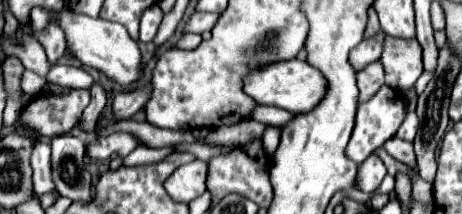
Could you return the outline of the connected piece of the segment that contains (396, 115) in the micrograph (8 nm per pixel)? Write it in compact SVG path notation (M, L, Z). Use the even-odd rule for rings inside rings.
M382 85L380 91L378 91L372 99L368 99L366 103L360 103L360 105L358 105L356 125L354 125L354 131L352 131L352 137L350 137L346 155L348 155L354 163L364 161L364 159L366 159L368 155L372 155L378 147L382 147L384 141L388 141L390 137L396 135L396 131L398 131L398 127L402 125L404 117L406 117L404 97L400 97L398 91L392 91L392 87Z

